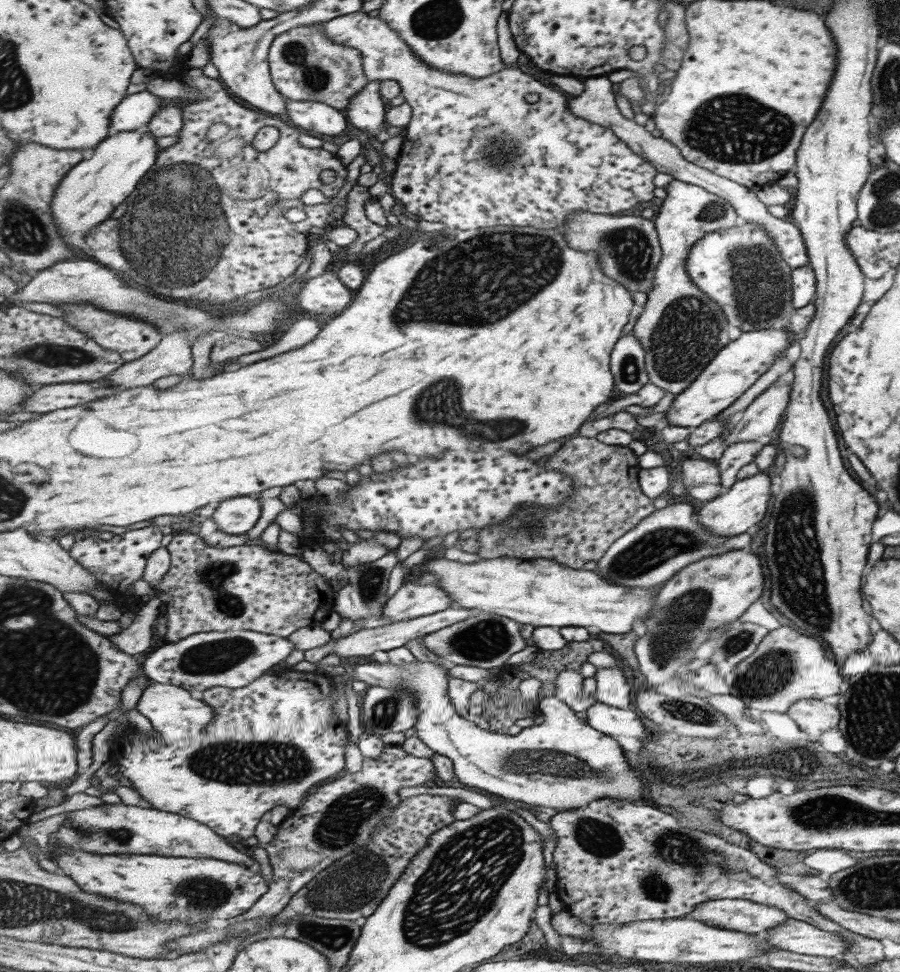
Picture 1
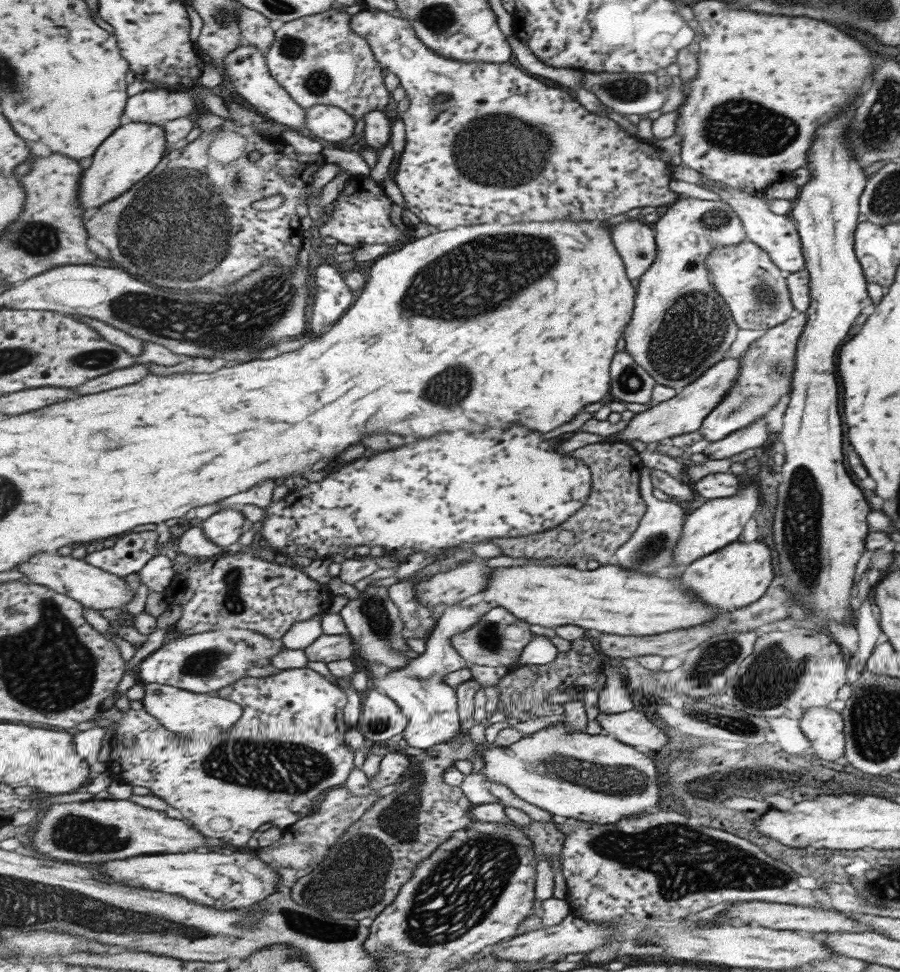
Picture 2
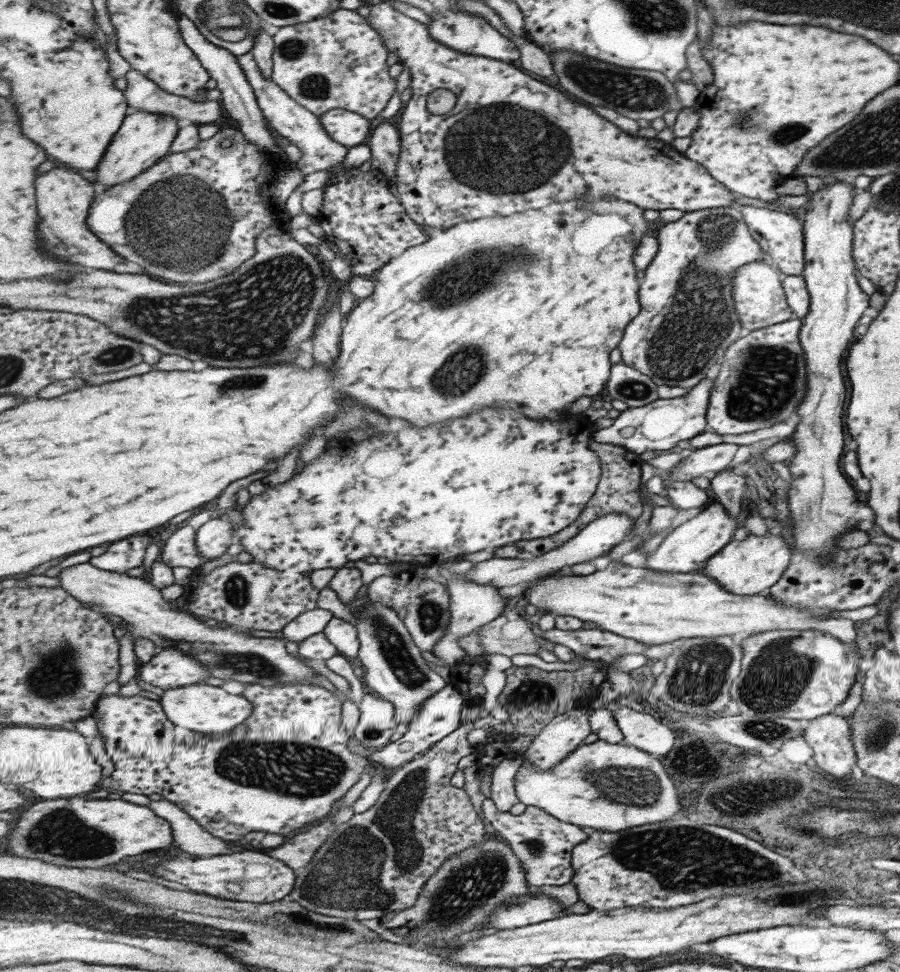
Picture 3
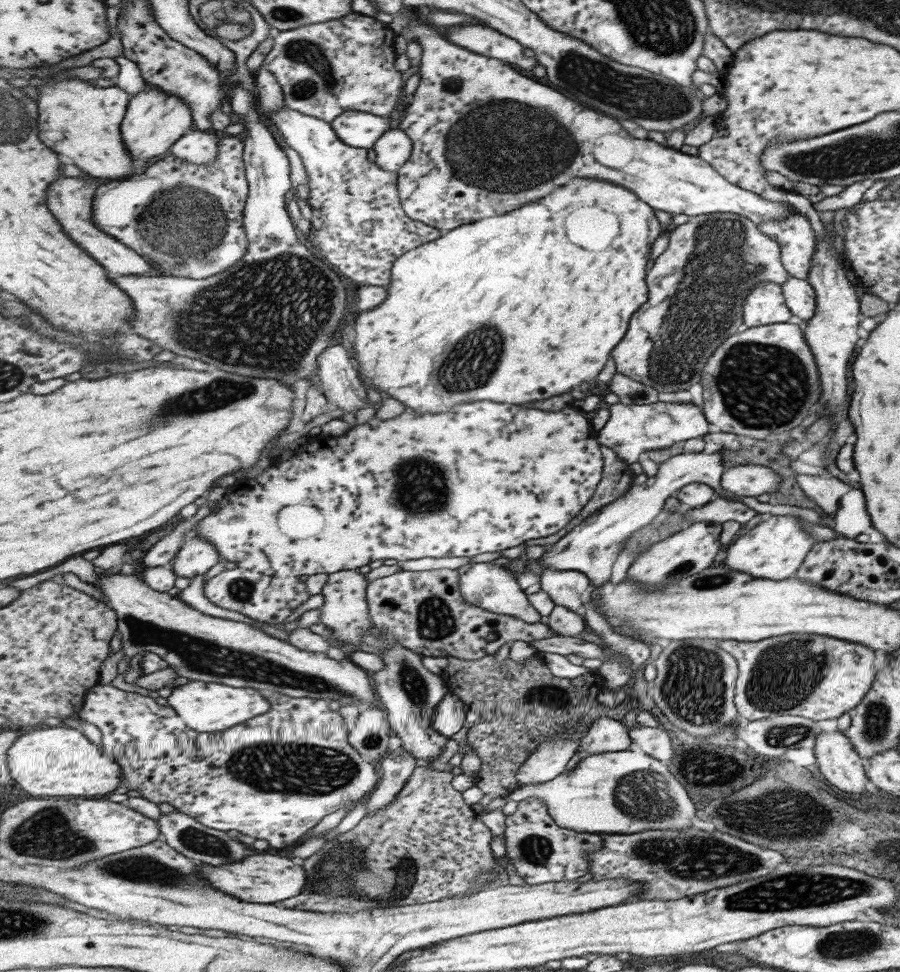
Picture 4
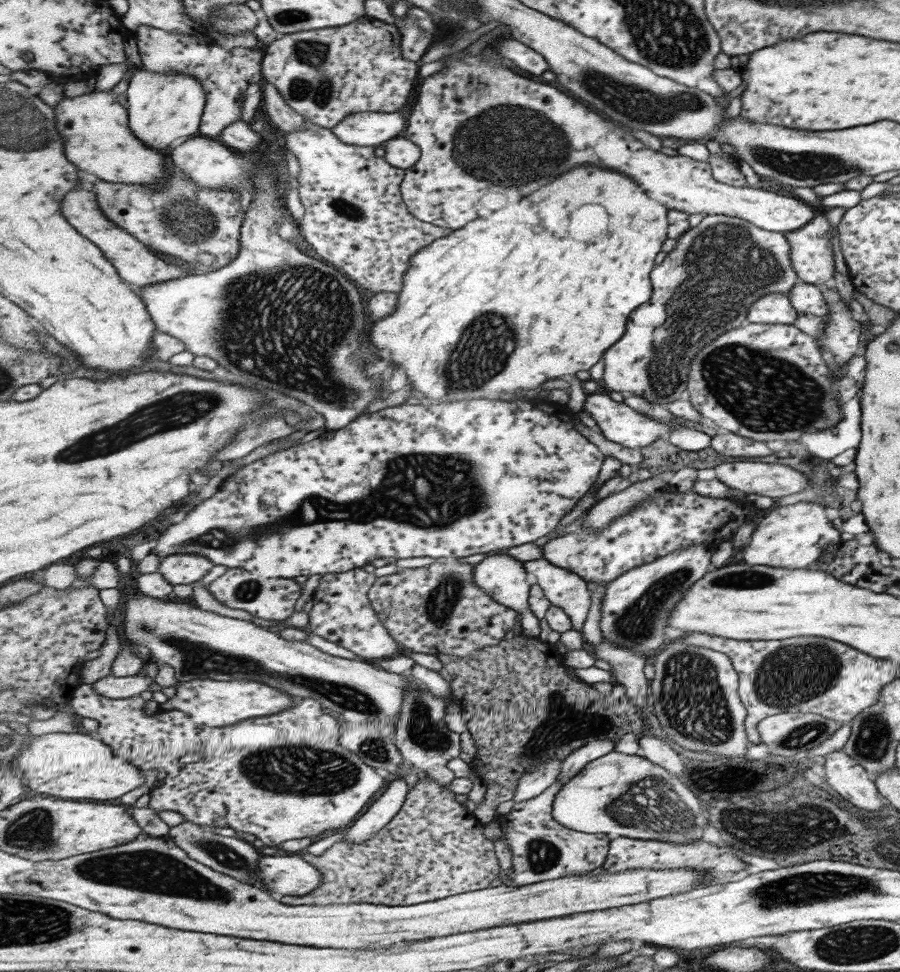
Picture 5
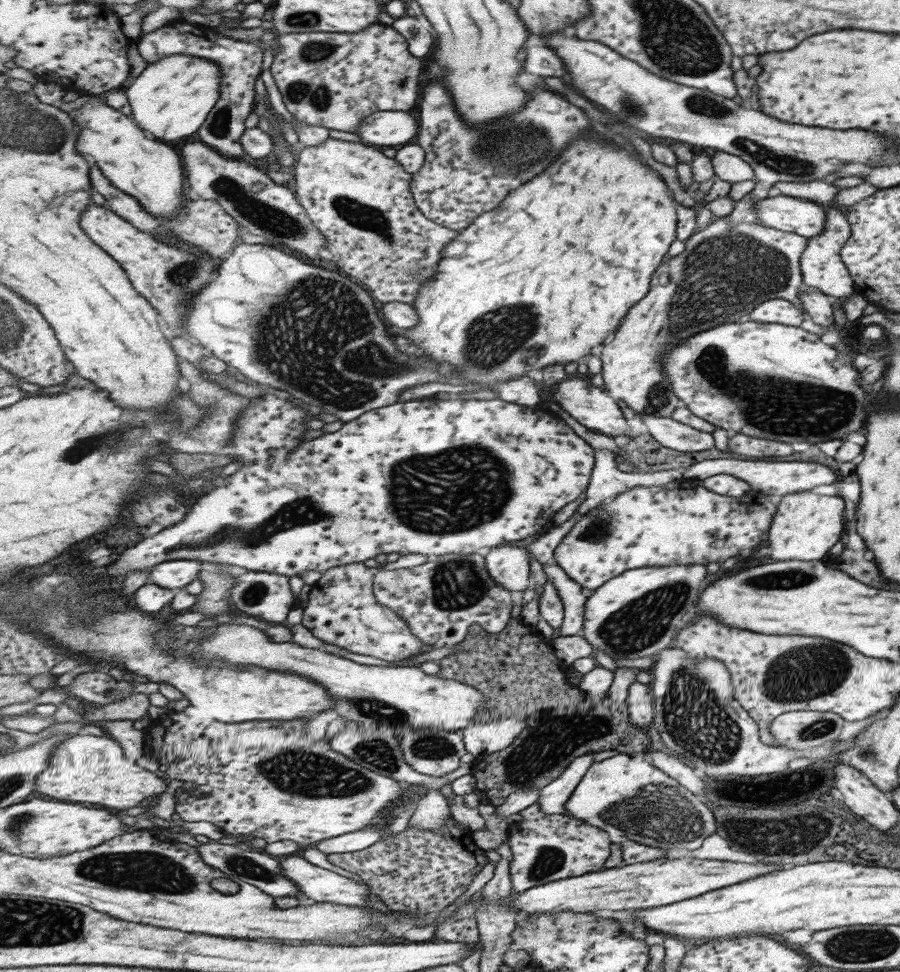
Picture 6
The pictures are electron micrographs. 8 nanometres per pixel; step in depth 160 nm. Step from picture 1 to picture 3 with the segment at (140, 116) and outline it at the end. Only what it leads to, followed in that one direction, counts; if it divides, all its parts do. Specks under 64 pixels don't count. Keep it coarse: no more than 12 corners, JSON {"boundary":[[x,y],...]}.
{"boundary":[[131,69],[132,110],[170,114],[181,123],[216,124],[222,103],[165,92]]}

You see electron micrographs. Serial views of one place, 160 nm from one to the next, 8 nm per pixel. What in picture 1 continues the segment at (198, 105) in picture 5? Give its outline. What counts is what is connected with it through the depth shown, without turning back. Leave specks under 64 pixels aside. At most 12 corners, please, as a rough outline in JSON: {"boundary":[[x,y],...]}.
{"boundary":[[152,134],[107,136],[51,200],[62,236],[87,236],[159,158]]}

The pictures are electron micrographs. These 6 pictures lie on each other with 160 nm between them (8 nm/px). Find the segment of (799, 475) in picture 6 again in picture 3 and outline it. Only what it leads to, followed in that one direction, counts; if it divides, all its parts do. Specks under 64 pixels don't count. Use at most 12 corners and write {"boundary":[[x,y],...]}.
{"boundary":[[734,470],[711,475],[711,494],[735,519],[746,483]]}

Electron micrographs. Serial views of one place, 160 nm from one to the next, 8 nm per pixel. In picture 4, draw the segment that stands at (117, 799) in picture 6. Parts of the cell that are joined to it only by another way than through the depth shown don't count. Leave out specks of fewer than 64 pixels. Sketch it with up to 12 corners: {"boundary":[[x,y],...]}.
{"boundary":[[37,726],[9,748],[31,796],[105,796],[123,768],[76,728]]}

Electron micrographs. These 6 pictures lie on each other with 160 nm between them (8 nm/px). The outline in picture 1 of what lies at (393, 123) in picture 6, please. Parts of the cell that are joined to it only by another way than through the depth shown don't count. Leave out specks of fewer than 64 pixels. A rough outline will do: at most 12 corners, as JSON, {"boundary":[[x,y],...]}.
{"boundary":[[287,100],[289,123],[329,139],[349,128],[345,111]]}

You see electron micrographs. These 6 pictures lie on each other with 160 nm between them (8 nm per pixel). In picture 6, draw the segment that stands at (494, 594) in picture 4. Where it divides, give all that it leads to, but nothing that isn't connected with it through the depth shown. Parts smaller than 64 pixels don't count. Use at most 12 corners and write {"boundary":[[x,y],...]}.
{"boundary":[[506,543],[486,556],[487,571],[518,596],[529,586],[529,548]]}

